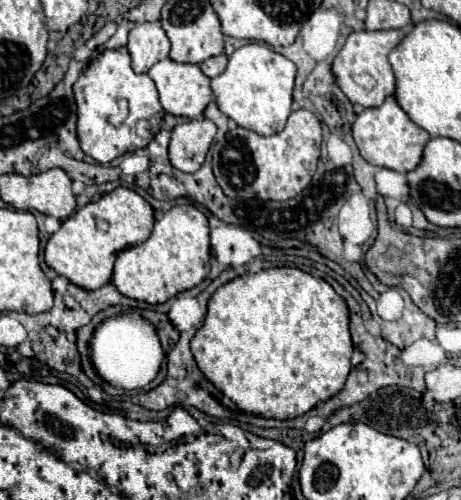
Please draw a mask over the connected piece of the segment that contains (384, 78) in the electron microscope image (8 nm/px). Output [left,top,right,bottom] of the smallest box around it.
[332,30,406,108]

